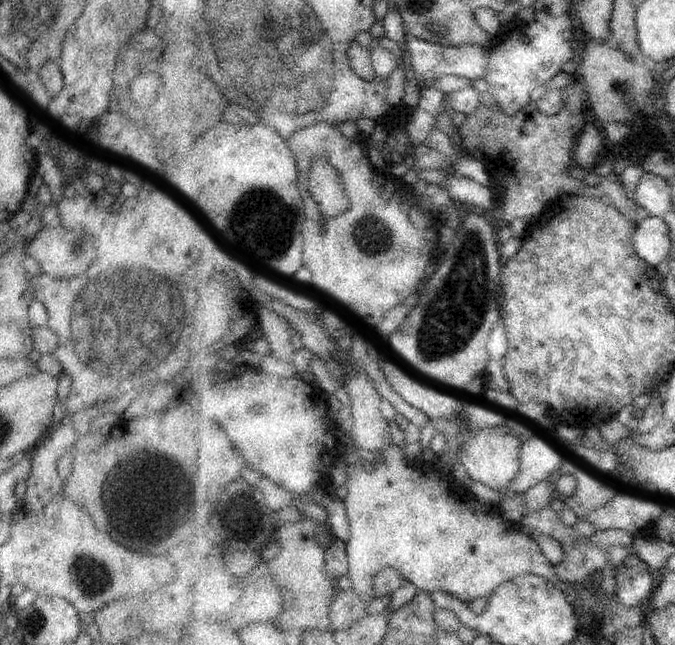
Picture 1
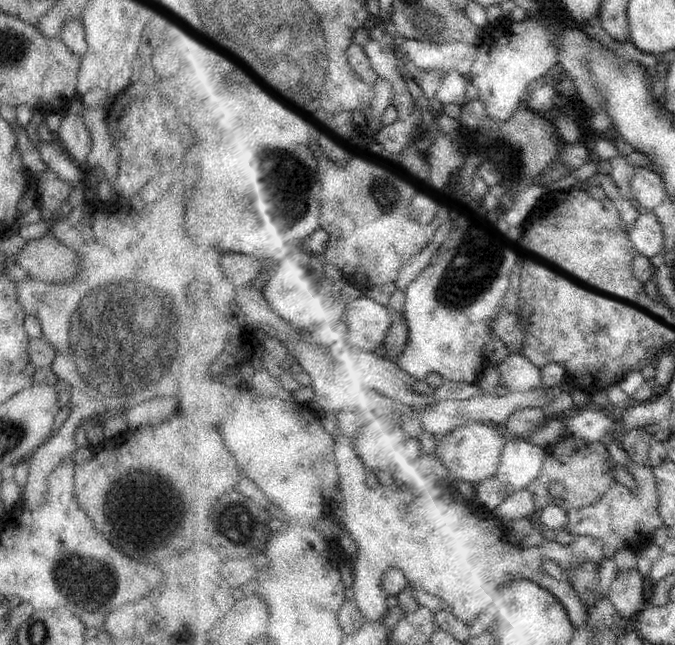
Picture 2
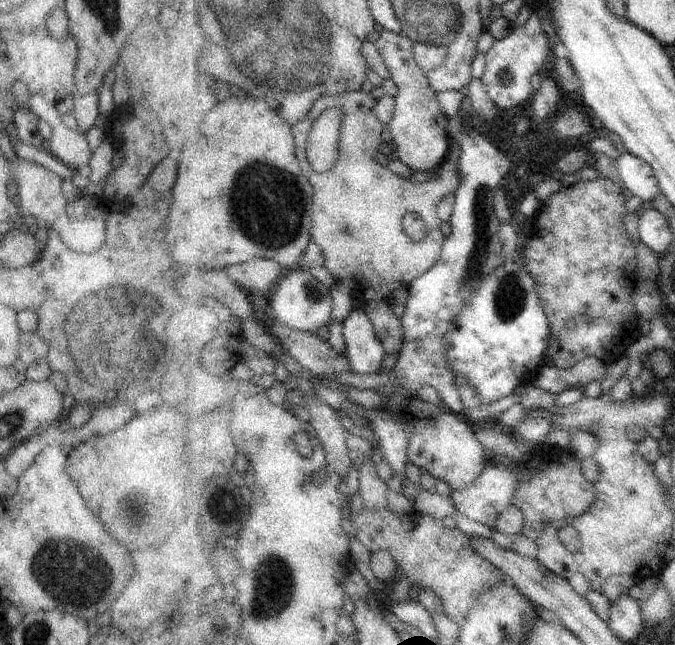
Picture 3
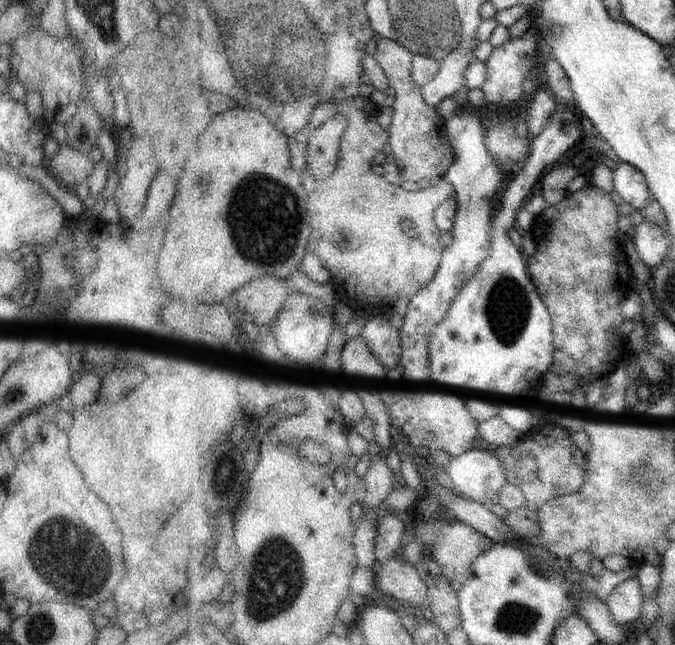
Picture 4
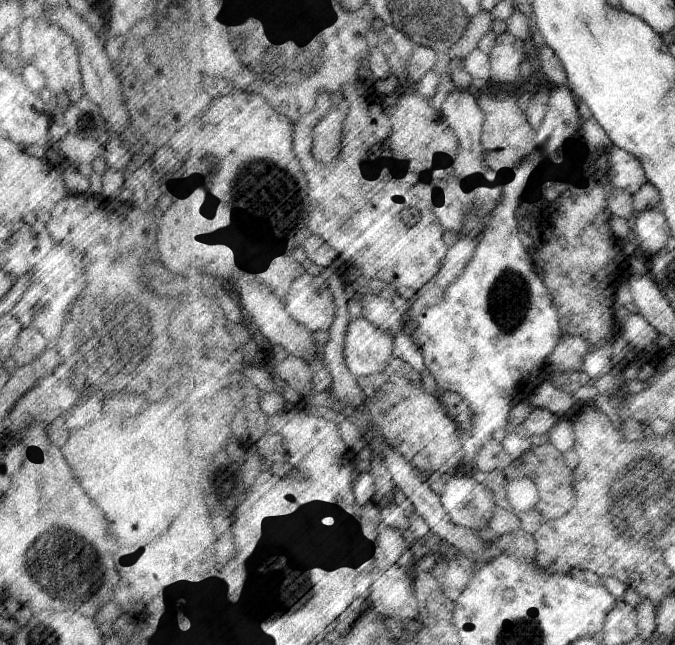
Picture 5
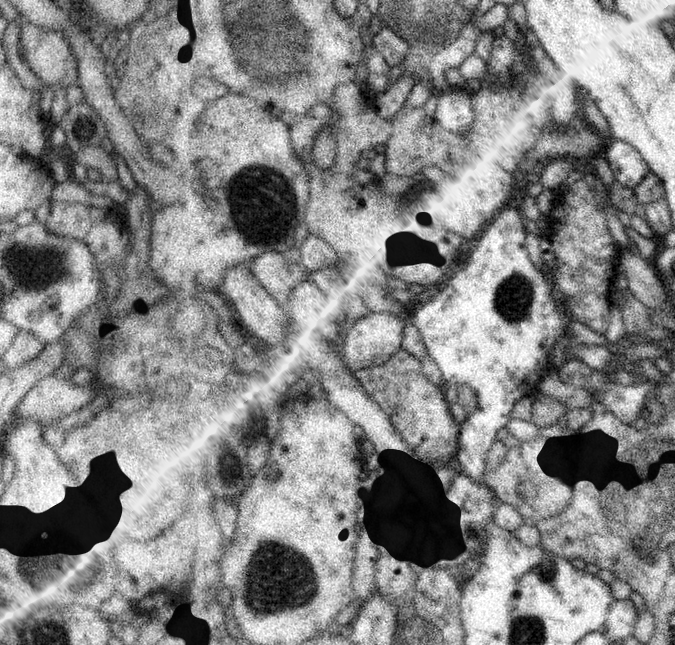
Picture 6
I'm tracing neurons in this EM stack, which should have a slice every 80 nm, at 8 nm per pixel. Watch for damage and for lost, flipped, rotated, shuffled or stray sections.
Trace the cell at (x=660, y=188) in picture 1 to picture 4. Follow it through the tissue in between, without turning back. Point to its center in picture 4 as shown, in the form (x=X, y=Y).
(x=631, y=183)

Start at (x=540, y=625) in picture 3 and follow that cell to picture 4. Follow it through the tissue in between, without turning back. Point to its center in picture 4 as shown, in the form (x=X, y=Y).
(x=575, y=637)

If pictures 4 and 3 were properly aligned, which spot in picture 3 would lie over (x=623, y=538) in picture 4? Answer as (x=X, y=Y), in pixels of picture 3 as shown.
(x=620, y=560)

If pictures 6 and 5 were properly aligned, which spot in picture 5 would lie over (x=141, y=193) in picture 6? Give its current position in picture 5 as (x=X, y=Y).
(x=146, y=189)

